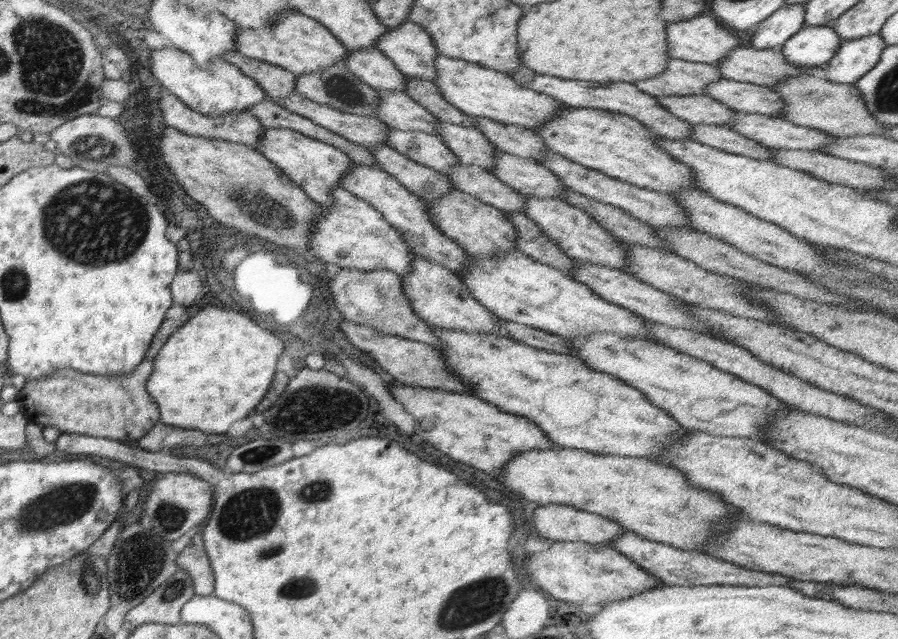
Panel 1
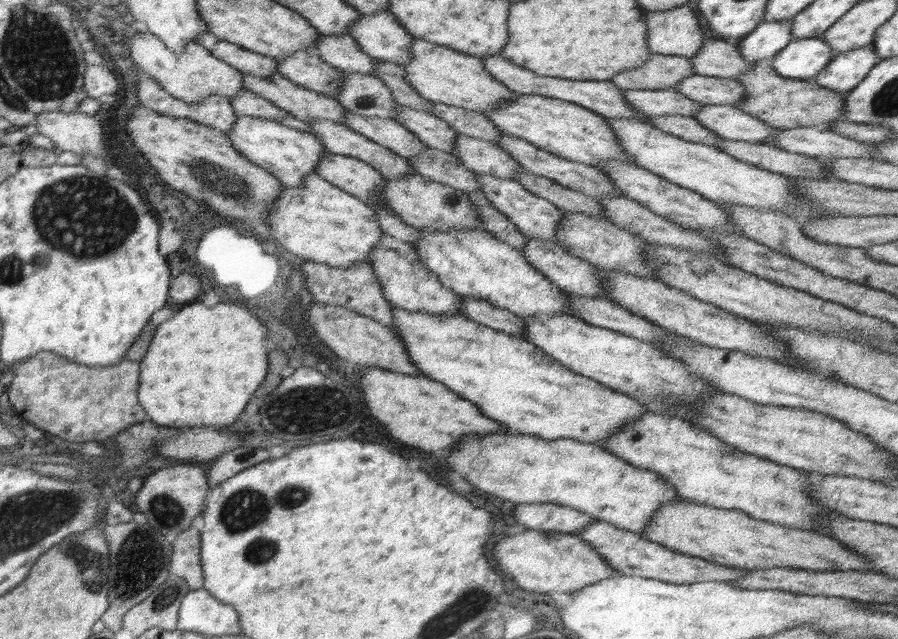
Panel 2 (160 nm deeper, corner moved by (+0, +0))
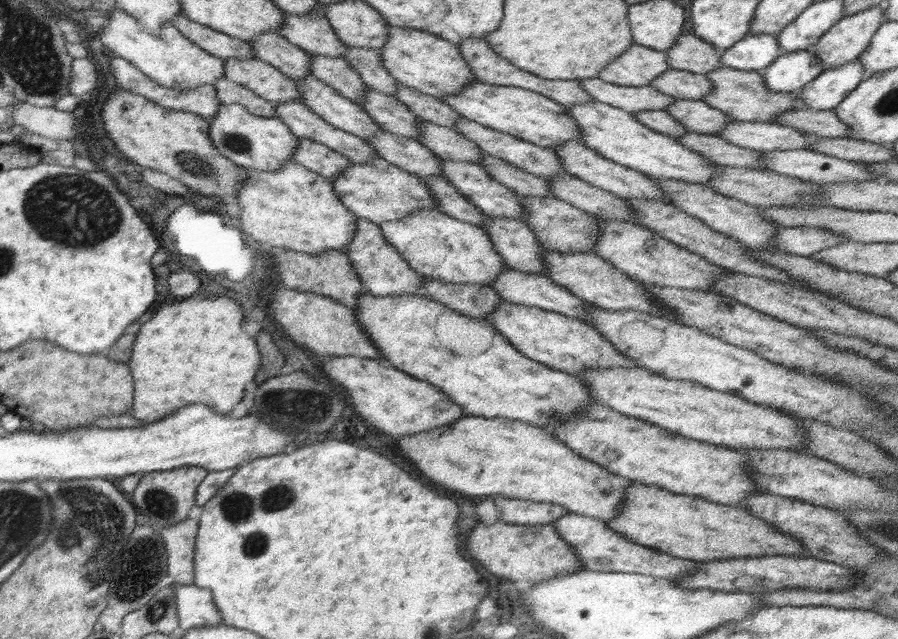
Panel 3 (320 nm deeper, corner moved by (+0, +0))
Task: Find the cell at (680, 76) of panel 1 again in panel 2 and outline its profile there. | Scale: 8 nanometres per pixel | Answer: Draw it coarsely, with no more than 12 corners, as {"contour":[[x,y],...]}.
{"contour":[[654,53],[610,80],[622,89],[672,89],[688,57]]}

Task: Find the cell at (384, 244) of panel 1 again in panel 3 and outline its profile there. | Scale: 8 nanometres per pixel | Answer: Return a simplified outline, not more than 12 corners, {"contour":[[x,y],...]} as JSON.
{"contour":[[292,159],[246,169],[242,233],[312,255],[342,252],[360,218]]}

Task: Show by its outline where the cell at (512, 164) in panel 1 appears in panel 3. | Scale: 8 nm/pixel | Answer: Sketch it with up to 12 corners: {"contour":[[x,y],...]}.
{"contour":[[428,121],[417,141],[442,159],[486,154],[458,130]]}

